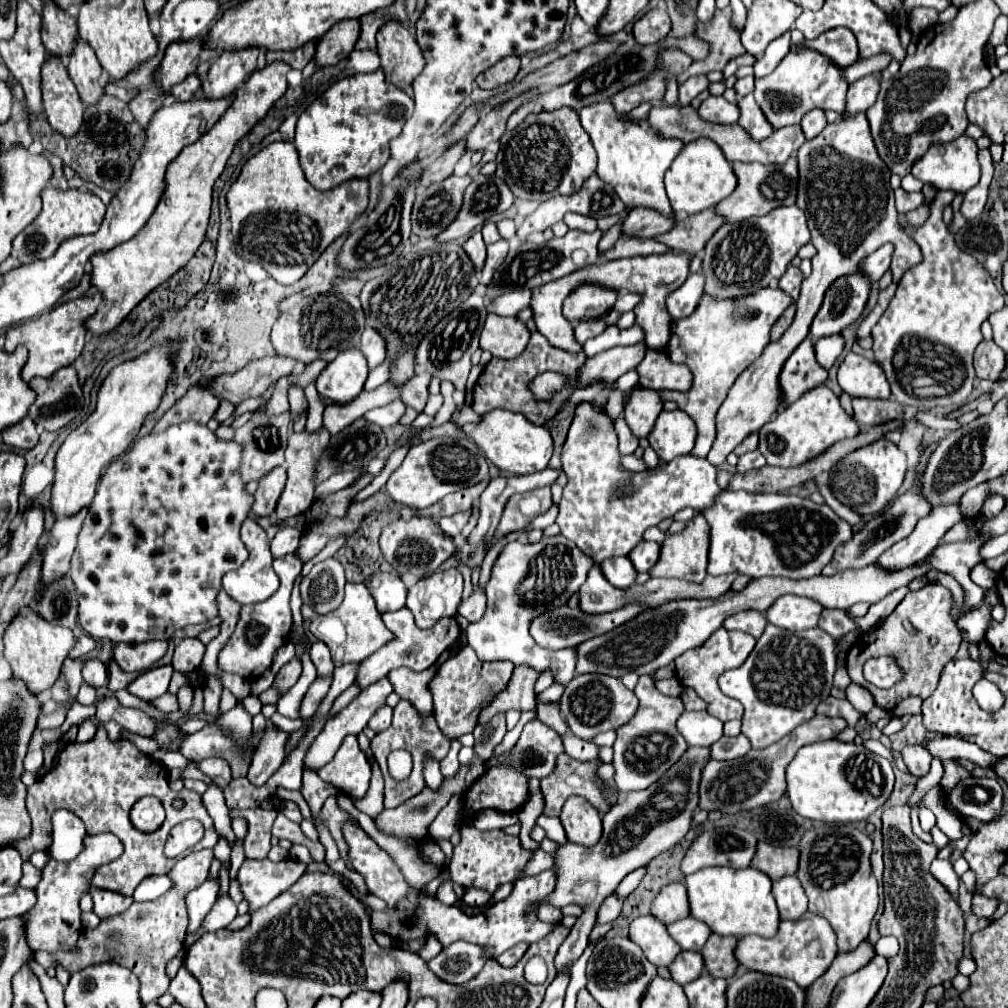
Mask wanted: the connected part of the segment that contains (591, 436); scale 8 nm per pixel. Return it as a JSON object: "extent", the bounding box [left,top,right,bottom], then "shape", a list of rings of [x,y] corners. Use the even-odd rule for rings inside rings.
{"extent":[557,401,721,563],"shape":[[[587,401],[575,405],[575,417],[561,451],[561,467],[567,475],[567,485],[559,501],[557,525],[561,527],[561,535],[571,539],[595,563],[601,563],[607,557],[627,555],[643,539],[645,529],[659,525],[663,519],[673,517],[685,507],[693,507],[695,511],[705,509],[713,505],[715,495],[721,491],[721,487],[715,481],[715,467],[707,459],[699,459],[693,455],[677,457],[665,465],[657,465],[655,469],[643,473],[631,473],[627,469],[621,469],[613,419],[605,413],[605,409],[597,409],[595,403]]]}

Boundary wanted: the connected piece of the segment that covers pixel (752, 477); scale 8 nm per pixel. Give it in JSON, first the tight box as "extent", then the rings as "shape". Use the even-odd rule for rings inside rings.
{"extent":[729,419,903,493],"shape":[[[899,419],[889,421],[889,425],[865,427],[865,429],[861,429],[861,431],[857,433],[857,437],[851,437],[849,441],[839,441],[837,445],[829,447],[825,453],[821,453],[821,457],[817,457],[817,461],[807,461],[805,465],[799,465],[799,467],[793,467],[793,469],[783,469],[783,467],[765,465],[763,469],[755,469],[755,471],[747,471],[747,473],[737,473],[737,475],[731,479],[729,489],[731,489],[731,491],[743,489],[743,491],[747,491],[747,493],[779,493],[779,491],[787,491],[787,489],[791,489],[791,487],[797,487],[797,485],[801,485],[801,483],[805,483],[805,481],[811,481],[811,479],[815,479],[815,477],[819,477],[821,473],[829,471],[829,469],[831,469],[839,459],[843,459],[847,453],[855,451],[855,449],[859,449],[859,447],[865,447],[865,445],[869,445],[869,443],[873,443],[873,441],[879,441],[879,439],[881,439],[885,433],[889,433],[889,431],[901,431],[901,429],[903,429],[903,423],[901,423]]]}

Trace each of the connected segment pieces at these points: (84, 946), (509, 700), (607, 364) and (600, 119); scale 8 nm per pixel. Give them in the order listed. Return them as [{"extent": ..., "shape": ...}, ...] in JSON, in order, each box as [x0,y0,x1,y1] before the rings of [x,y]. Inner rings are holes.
[{"extent":[35,849,213,1003],"shape":[[[211,849],[191,851],[189,855],[185,855],[171,867],[167,877],[173,881],[173,887],[167,893],[163,893],[159,899],[147,901],[147,903],[133,903],[127,911],[101,919],[101,923],[95,929],[87,929],[81,933],[77,953],[37,951],[35,961],[41,963],[41,967],[45,967],[45,969],[55,967],[55,963],[57,963],[65,971],[75,973],[89,965],[115,961],[116,955],[115,963],[127,967],[129,971],[133,971],[139,977],[143,1003],[157,1001],[171,983],[171,979],[167,975],[167,963],[183,949],[183,943],[185,943],[185,931],[187,931],[185,893],[193,891],[197,885],[201,885],[207,879],[211,859],[213,859]]]},{"extent":[479,667,539,723],"shape":[[[527,667],[515,669],[509,685],[507,685],[501,693],[497,693],[497,697],[481,711],[481,721],[479,721],[479,723],[485,723],[485,721],[489,721],[489,717],[493,717],[495,713],[507,711],[507,709],[511,709],[511,707],[521,709],[521,711],[533,709],[533,707],[535,707],[533,685],[535,685],[537,677],[539,677],[539,675],[537,675],[533,669],[527,669]]]},{"extent":[581,341,647,387],"shape":[[[641,341],[637,345],[629,345],[629,347],[613,347],[607,349],[591,359],[587,359],[587,363],[581,369],[581,387],[585,387],[587,383],[595,381],[595,379],[603,379],[607,383],[617,381],[617,377],[621,377],[623,373],[637,369],[637,365],[643,361],[647,351],[647,345]]]},{"extent":[579,101,683,217],"shape":[[[611,101],[589,105],[581,109],[579,115],[581,125],[597,151],[597,175],[617,191],[619,199],[627,207],[651,207],[665,217],[673,217],[673,209],[663,187],[663,175],[677,153],[681,153],[683,143],[679,139],[661,137],[645,119],[629,119],[627,115],[617,113]]]}]

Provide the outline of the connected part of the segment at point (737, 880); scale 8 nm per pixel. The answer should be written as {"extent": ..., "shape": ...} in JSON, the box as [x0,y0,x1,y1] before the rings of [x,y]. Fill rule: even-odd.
{"extent":[687,867,779,937],"shape":[[[707,867],[693,875],[687,875],[687,893],[691,917],[709,925],[717,935],[759,935],[773,937],[779,925],[779,911],[771,895],[771,879],[749,867],[749,869],[729,869],[729,867]]]}

